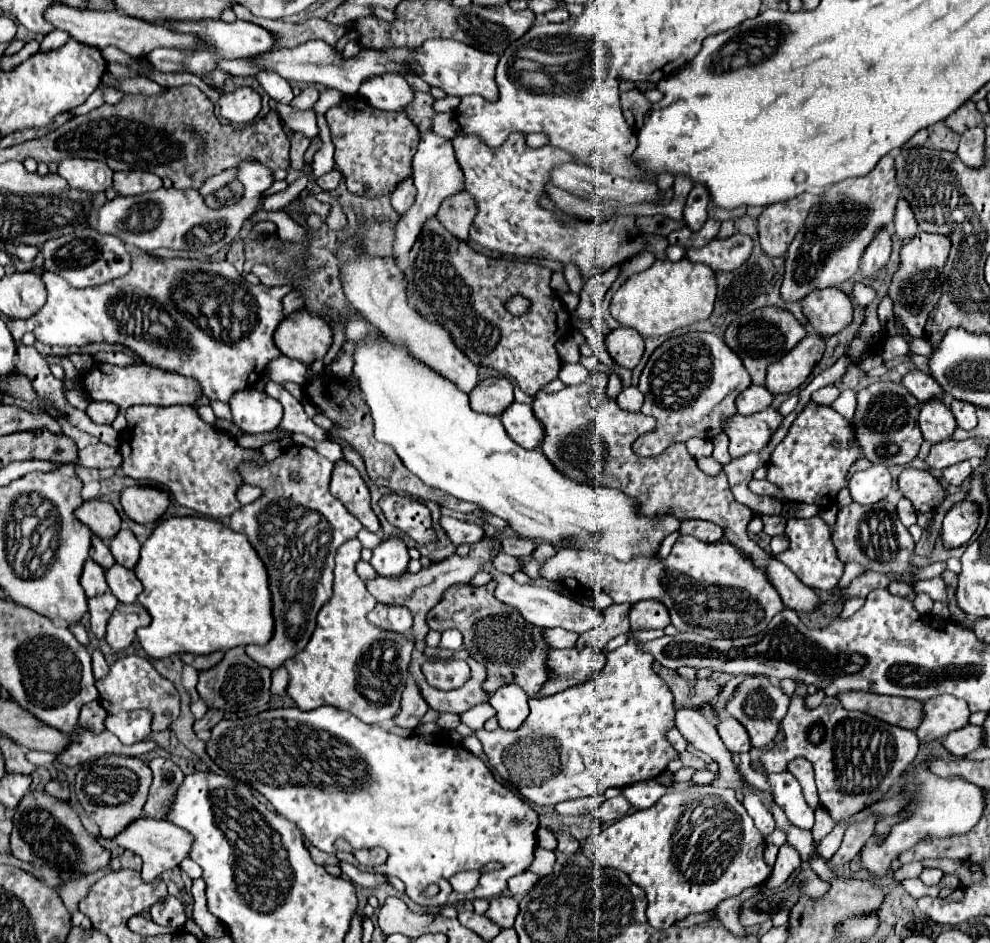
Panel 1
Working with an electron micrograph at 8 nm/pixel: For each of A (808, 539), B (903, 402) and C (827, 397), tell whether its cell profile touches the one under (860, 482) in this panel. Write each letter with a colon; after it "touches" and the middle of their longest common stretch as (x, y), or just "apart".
A: apart
B: touches (881, 464)
C: apart

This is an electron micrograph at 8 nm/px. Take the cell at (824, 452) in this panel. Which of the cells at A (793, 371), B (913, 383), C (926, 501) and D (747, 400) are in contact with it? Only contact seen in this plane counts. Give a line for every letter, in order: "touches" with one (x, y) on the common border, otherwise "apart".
A: apart
B: apart
C: apart
D: apart

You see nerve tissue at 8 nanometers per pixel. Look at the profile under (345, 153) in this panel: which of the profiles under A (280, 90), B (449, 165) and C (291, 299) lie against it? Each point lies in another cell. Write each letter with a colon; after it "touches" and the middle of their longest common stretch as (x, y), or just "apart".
A: apart
B: touches (414, 154)
C: apart

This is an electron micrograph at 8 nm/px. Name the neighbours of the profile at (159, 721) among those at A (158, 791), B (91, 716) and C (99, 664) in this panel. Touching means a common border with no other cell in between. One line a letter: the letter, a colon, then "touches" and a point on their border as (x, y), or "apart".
A: apart
B: touches (103, 707)
C: touches (104, 674)

